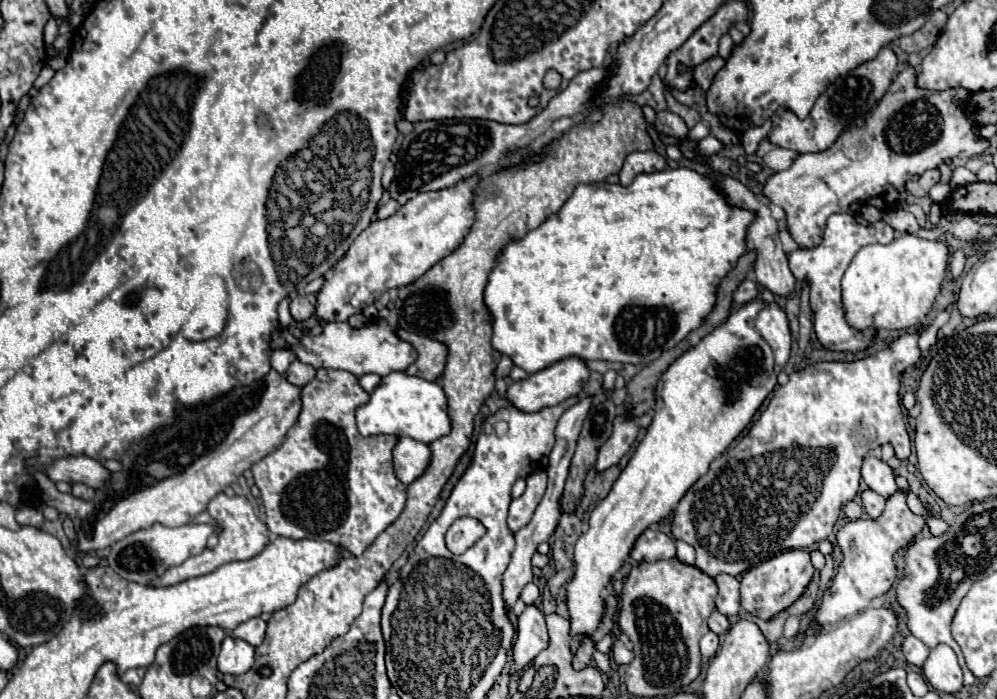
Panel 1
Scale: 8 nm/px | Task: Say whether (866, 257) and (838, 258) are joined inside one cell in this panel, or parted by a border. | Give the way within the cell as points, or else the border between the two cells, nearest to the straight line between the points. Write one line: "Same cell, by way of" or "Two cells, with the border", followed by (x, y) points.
Two cells, with the border (844, 313), (841, 302), (841, 280), (856, 253), (862, 247), (866, 247), (866, 245), (891, 243), (897, 235)

